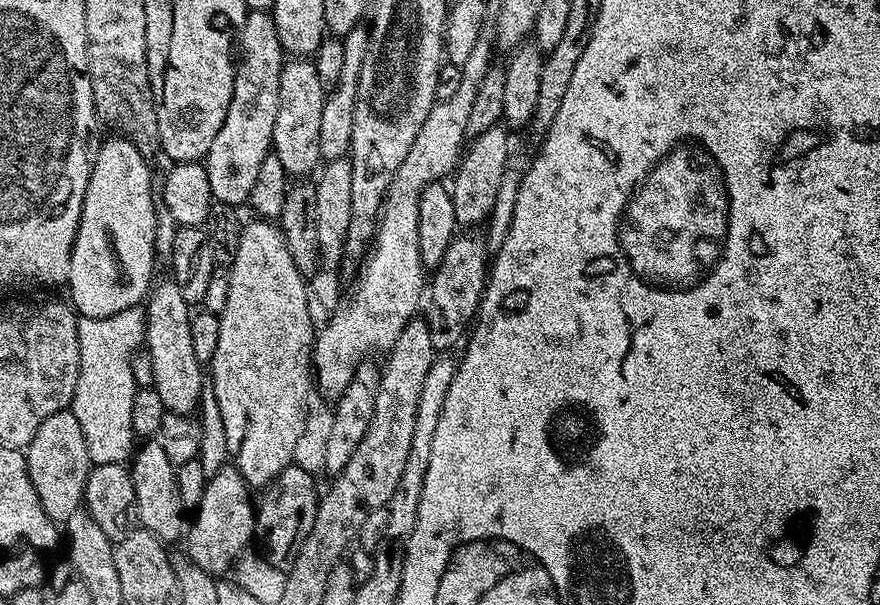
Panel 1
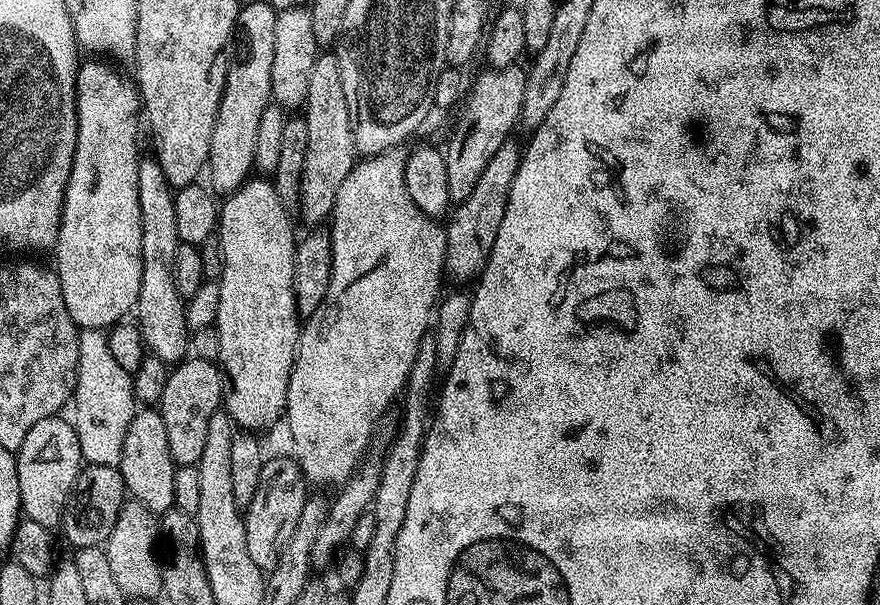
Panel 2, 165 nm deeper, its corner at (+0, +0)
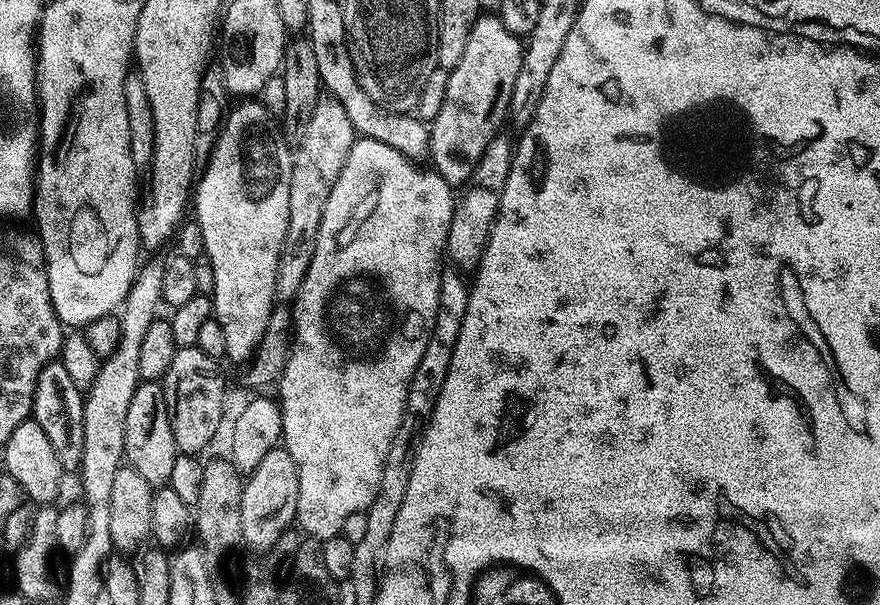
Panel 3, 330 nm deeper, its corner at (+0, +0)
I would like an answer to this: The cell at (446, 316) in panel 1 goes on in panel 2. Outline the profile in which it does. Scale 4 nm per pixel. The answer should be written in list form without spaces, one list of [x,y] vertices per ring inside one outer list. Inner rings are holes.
[[[510,138],[502,142],[502,146],[498,146],[494,153],[494,158],[490,158],[486,170],[482,170],[470,198],[459,201],[451,209],[446,220],[448,245],[444,255],[444,270],[449,277],[452,275],[476,278],[484,269],[484,263],[488,261],[488,255],[494,246],[494,238],[498,238],[498,226],[502,226],[502,214],[506,214],[510,186],[514,182],[514,174],[518,174],[521,155],[521,145],[516,145],[515,139]]]

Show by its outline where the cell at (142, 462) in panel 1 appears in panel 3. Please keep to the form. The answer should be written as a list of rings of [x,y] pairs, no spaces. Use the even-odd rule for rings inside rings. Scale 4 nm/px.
[[[141,382],[134,390],[134,398],[130,398],[130,410],[126,413],[124,458],[127,467],[138,470],[138,474],[142,474],[153,489],[163,488],[172,473],[176,455],[174,433],[170,430],[170,418],[166,414],[164,385],[160,382]]]

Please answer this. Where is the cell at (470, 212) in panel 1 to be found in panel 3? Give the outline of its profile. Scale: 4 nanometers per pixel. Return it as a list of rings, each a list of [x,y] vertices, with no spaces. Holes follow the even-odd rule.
[[[482,14],[474,22],[462,62],[448,73],[442,110],[430,121],[430,164],[441,180],[453,186],[464,186],[471,180],[478,158],[486,154],[486,146],[490,146],[508,120],[510,94],[514,78],[518,78],[518,66],[522,66],[523,53],[521,37],[504,29],[496,14]]]

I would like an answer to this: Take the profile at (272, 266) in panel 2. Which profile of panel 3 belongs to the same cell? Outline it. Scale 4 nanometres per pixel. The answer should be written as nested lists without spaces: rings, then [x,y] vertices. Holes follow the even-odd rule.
[[[248,98],[231,109],[225,116],[212,157],[205,174],[194,184],[194,219],[202,226],[204,255],[214,266],[214,290],[210,293],[214,318],[222,326],[226,337],[226,357],[231,360],[251,361],[256,348],[266,334],[270,314],[277,303],[276,279],[278,258],[282,254],[282,242],[286,238],[286,226],[290,218],[290,174],[292,153],[281,129],[274,125],[274,118],[259,99]]]

